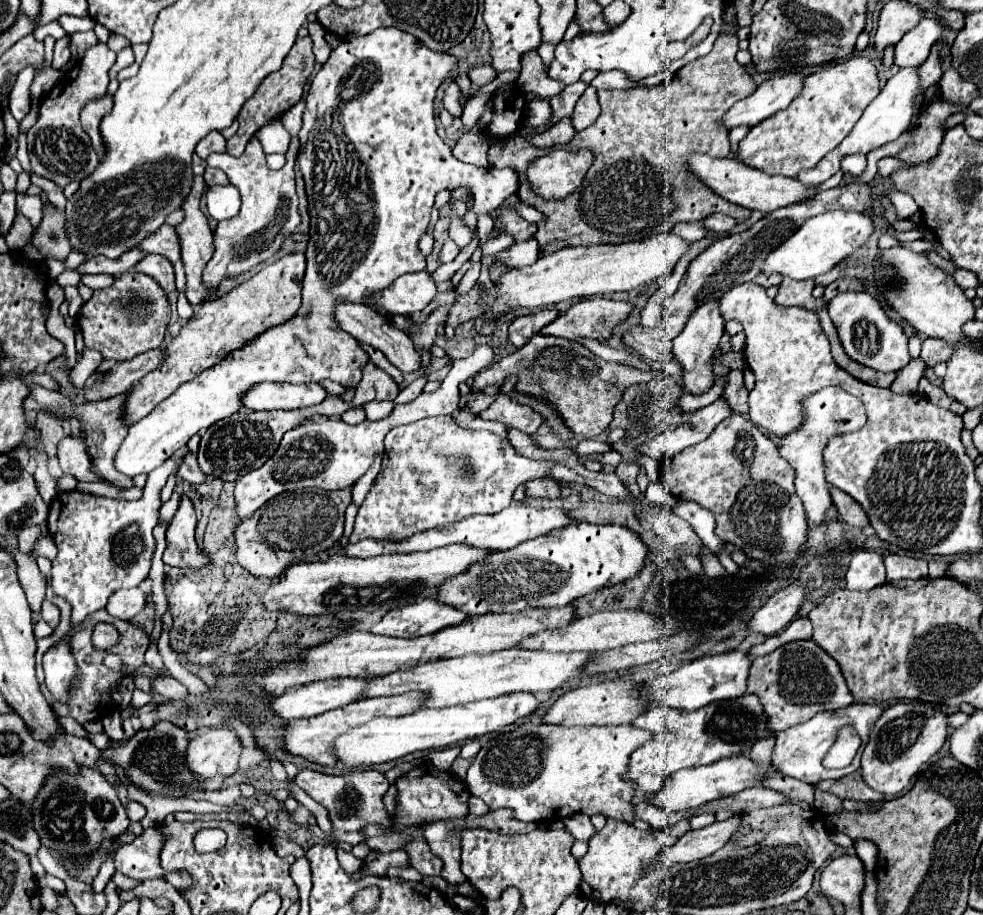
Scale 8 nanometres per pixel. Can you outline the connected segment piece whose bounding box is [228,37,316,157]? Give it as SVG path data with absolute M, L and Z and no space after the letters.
M302 37L302 39L296 39L294 47L290 49L288 57L284 59L284 65L280 71L276 73L270 73L262 83L260 83L260 89L256 89L256 93L250 97L248 103L244 103L242 111L238 113L238 123L240 123L240 129L236 131L236 135L232 139L228 139L228 153L234 155L234 157L240 157L244 153L244 147L246 143L254 137L254 133L264 127L266 123L270 123L272 119L280 117L284 111L288 111L292 105L296 105L302 97L302 91L304 91L304 85L314 69L314 53L312 53L312 39L310 37Z

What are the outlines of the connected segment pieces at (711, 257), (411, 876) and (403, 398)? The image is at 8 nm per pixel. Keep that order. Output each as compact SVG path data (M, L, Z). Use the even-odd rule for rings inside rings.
M851 182L828 189L828 191L822 191L820 195L816 195L810 201L804 201L804 203L790 205L790 207L776 209L776 211L768 213L756 225L752 225L746 233L730 235L730 237L724 237L724 239L718 239L716 243L712 243L704 253L700 253L690 263L690 267L684 273L676 293L664 303L664 309L662 309L662 315L658 319L658 325L652 327L652 329L638 327L636 355L646 359L646 361L654 361L658 365L662 365L666 361L672 361L674 359L672 341L684 329L684 325L688 323L688 317L690 317L690 313L694 313L694 309L698 309L700 305L706 305L708 301L718 301L722 297L722 293L726 293L728 289L732 289L736 285L752 281L760 273L760 267L762 267L764 259L768 257L768 253L772 249L776 249L776 245L786 241L786 237L790 237L806 219L835 209L858 211L860 213L860 211L872 207L872 203L874 203L874 186L867 187L867 183Z
M389 867L388 877L404 877L408 881L422 882L423 877L414 868Z
M422 373L414 383L410 383L408 387L404 387L404 389L400 391L400 395L394 399L394 405L410 403L412 399L416 399L416 397L422 393L422 389L424 389L426 383L428 383L428 373Z

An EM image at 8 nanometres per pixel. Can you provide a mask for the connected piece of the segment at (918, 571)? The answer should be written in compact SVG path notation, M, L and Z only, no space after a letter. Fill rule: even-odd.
M888 555L884 557L886 581L894 583L900 579L922 579L928 577L928 561L902 557L902 555Z

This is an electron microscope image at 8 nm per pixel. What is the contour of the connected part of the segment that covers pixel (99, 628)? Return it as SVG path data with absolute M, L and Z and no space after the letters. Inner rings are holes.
M98 623L94 629L94 635L92 635L92 641L94 641L96 649L110 649L120 641L120 635L112 625Z

